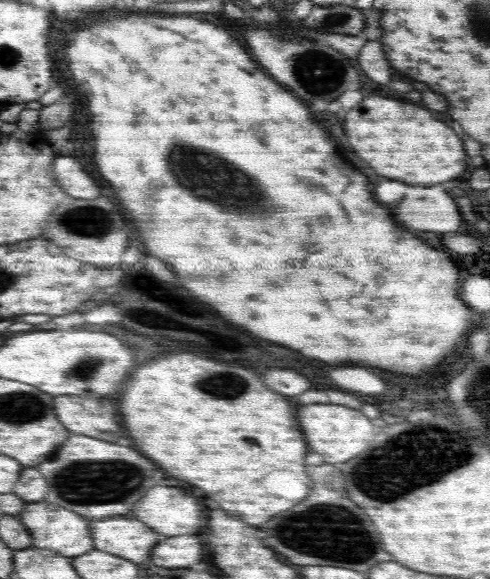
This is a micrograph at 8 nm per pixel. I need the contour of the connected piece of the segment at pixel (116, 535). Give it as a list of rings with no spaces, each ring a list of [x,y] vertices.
[[[128,516],[94,520],[90,529],[96,550],[122,556],[132,562],[148,560],[150,550],[167,537]]]

